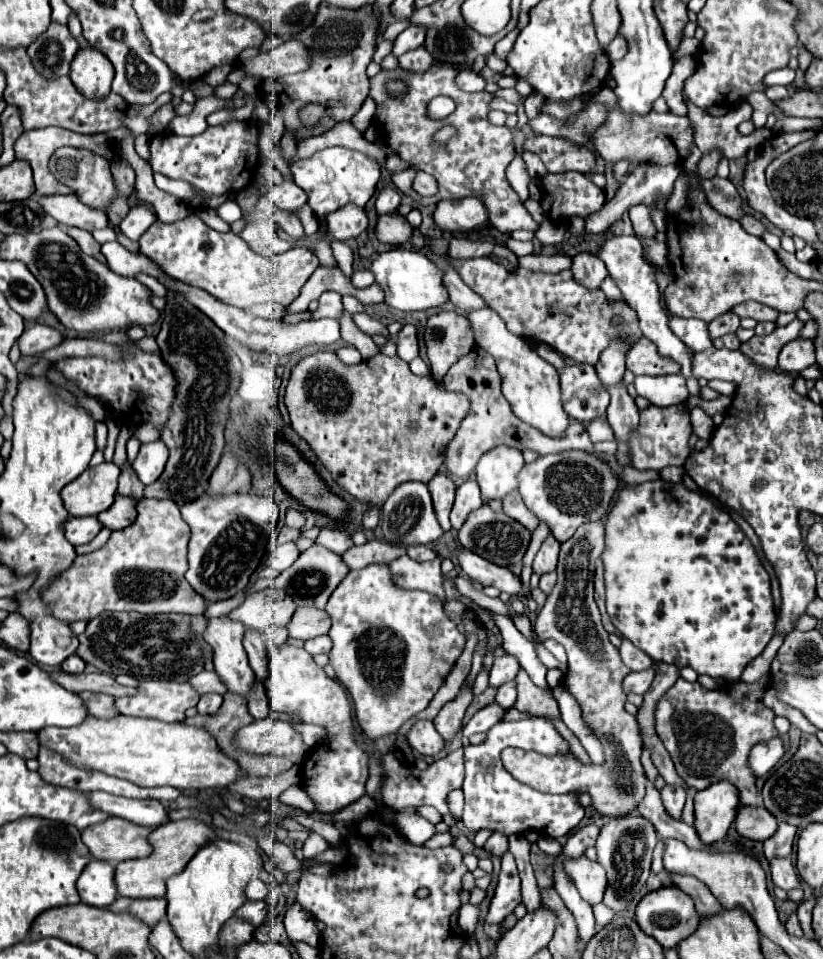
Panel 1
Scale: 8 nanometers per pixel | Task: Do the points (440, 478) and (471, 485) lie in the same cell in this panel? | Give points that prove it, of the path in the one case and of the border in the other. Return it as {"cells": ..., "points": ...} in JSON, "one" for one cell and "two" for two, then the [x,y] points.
{"cells":"two","points":[[452,530],[450,514],[451,509],[454,505],[457,483]]}

